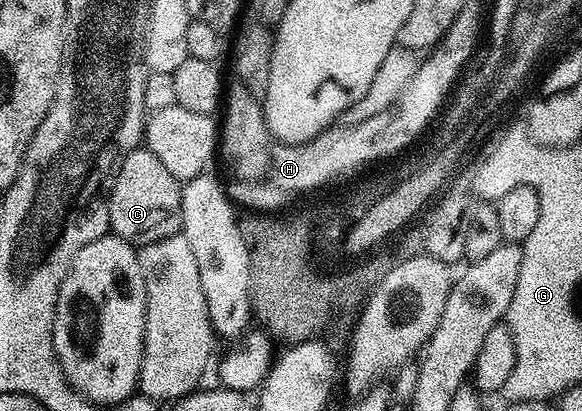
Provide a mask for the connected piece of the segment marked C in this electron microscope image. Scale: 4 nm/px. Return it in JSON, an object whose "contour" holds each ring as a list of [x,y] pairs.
{"contour":[[[139,148],[124,156],[106,203],[113,237],[123,238],[135,247],[147,246],[181,231],[182,186],[148,149]]]}

